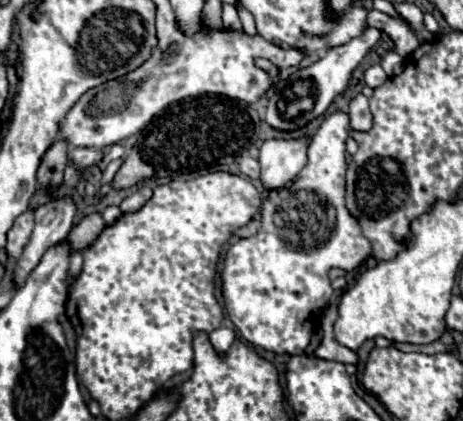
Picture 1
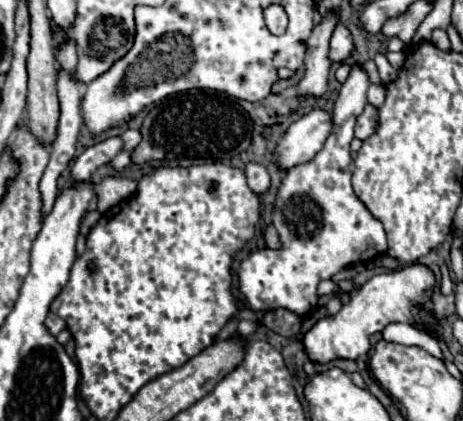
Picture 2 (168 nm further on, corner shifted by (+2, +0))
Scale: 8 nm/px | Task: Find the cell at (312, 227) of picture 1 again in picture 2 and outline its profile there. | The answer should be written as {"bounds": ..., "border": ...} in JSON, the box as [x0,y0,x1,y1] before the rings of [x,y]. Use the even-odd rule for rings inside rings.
{"bounds":[238,63,386,315],"border":[[[354,63],[352,71],[342,85],[332,111],[334,129],[326,139],[324,147],[314,159],[292,167],[284,177],[278,201],[286,203],[286,209],[278,209],[274,203],[272,221],[280,233],[282,247],[278,251],[258,249],[242,261],[238,269],[240,291],[254,311],[270,311],[276,307],[290,309],[294,313],[306,315],[318,303],[316,287],[322,279],[330,279],[340,269],[368,261],[376,255],[386,253],[386,233],[382,223],[360,203],[352,191],[352,155],[350,141],[354,139],[354,125],[360,111],[366,107],[366,91],[370,79],[362,63]],[[296,209],[304,211],[304,217],[296,217]],[[314,227],[314,229],[312,229]]]}

